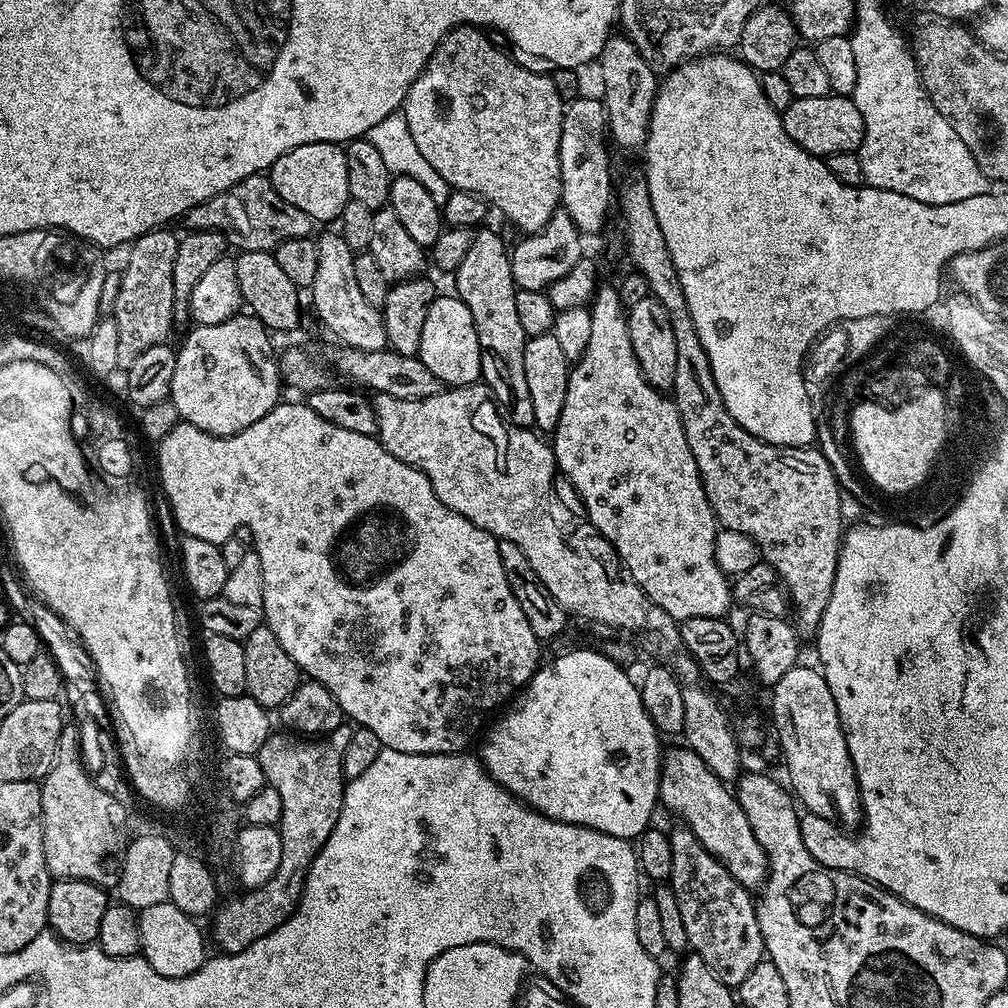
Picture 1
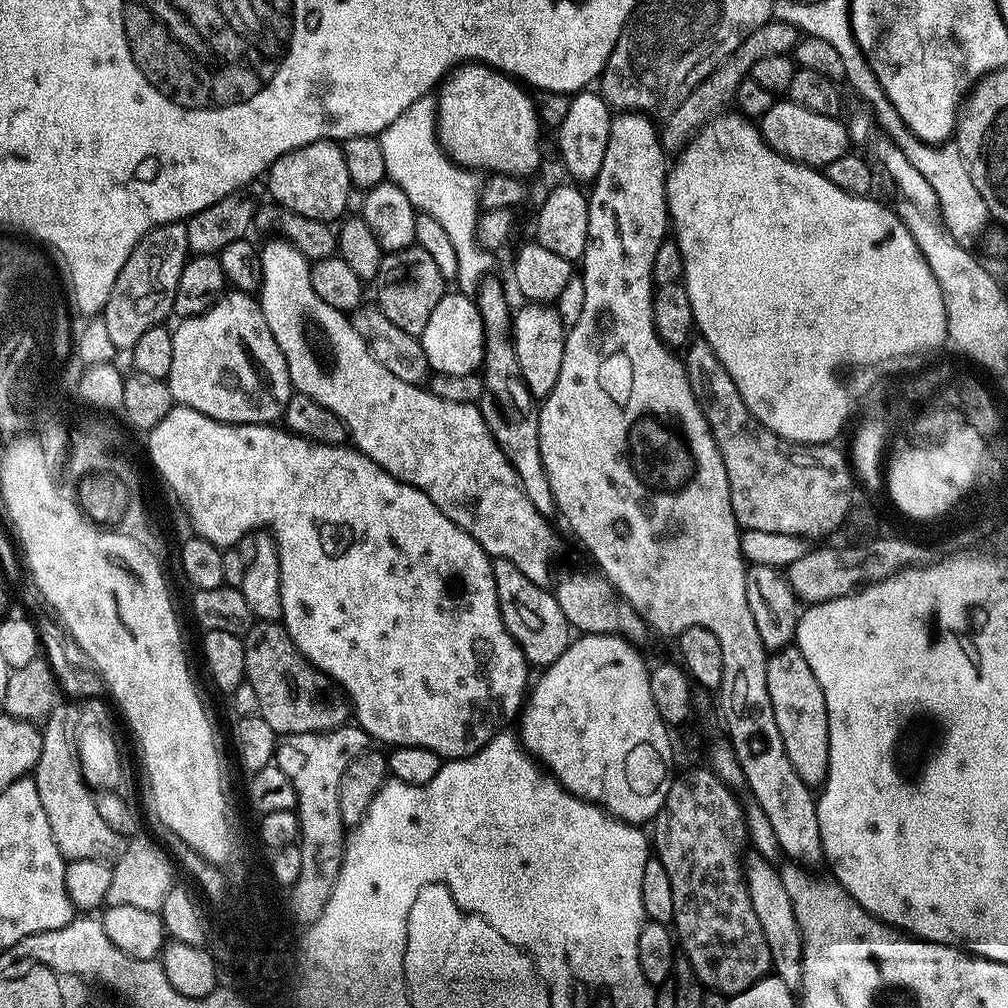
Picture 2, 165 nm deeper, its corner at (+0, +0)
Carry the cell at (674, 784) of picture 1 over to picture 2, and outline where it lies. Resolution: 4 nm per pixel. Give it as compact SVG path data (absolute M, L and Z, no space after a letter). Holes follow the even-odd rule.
M757 854L743 857L744 881L750 894L750 904L754 906L754 914L758 914L758 922L762 926L762 934L766 934L766 946L770 946L772 972L786 982L793 990L801 987L804 979L802 966L802 934L798 930L798 918L794 918L794 906L790 903L790 894L786 894L786 885L780 877L780 868Z

